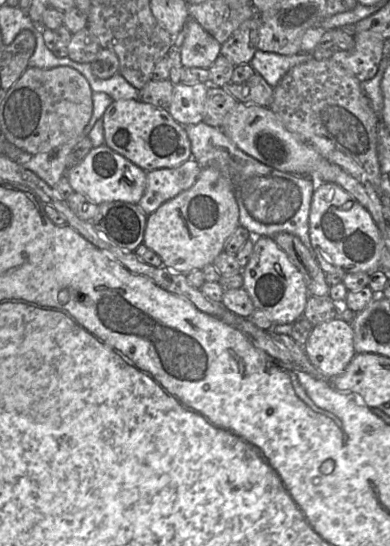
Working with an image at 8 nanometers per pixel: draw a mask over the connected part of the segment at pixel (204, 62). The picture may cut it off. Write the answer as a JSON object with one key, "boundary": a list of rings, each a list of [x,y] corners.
{"boundary":[[[195,19],[187,20],[187,35],[181,47],[181,62],[186,68],[209,69],[221,54],[220,44]]]}

